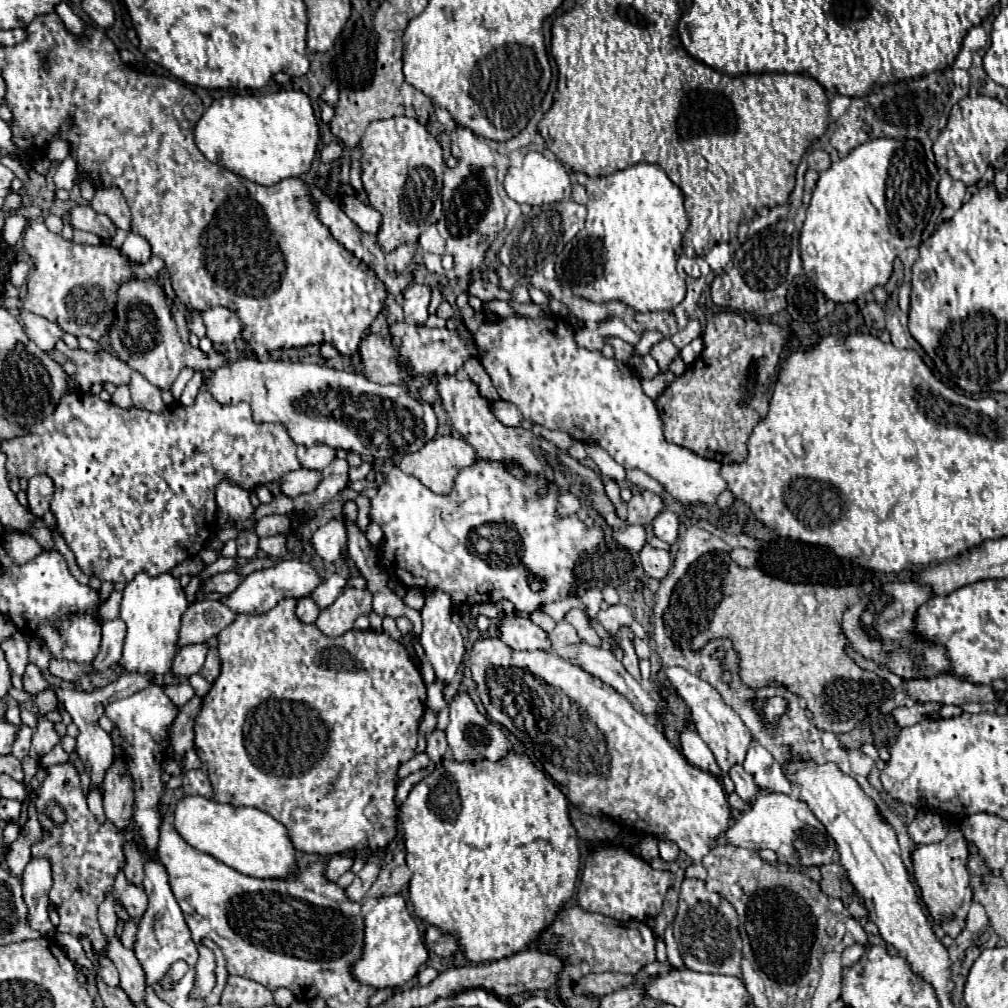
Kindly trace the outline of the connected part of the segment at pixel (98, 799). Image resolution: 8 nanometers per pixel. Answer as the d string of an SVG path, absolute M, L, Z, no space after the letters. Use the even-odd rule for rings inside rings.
M90 787L90 793L88 793L88 807L90 811L98 817L98 821L102 823L104 821L104 809L102 809L102 795L100 793L94 793L94 787Z

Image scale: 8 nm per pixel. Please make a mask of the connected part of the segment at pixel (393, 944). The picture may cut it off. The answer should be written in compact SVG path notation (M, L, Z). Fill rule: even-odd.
M402 895L380 897L378 905L364 917L364 947L358 961L352 965L352 977L374 989L402 987L408 983L418 969L426 963L428 949L420 937L416 921L406 909L406 901Z

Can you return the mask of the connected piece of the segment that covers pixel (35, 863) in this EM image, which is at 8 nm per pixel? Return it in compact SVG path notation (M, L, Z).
M32 859L22 875L22 893L28 905L28 925L42 937L52 939L56 929L48 919L48 891L52 887L52 873L48 859Z

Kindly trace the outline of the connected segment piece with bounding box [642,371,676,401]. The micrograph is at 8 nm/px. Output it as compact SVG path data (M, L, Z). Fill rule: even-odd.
M666 371L666 379L662 379L662 377L656 377L654 381L642 381L642 389L644 389L644 393L650 397L650 399L658 399L658 395L670 385L670 383L674 383L674 379L676 379L676 375L672 373L672 371Z

